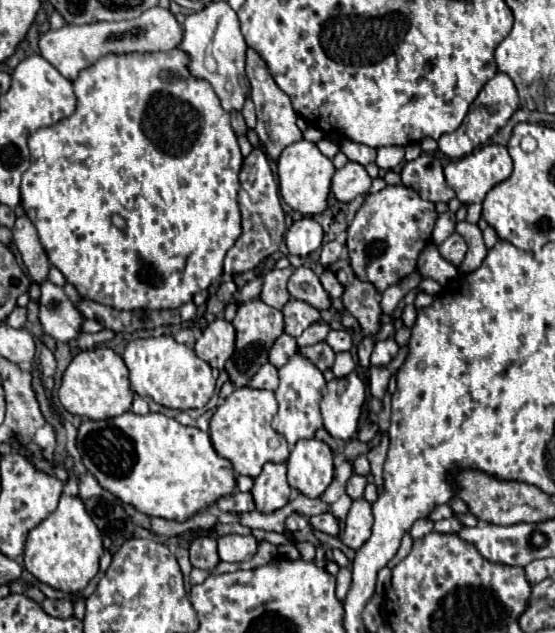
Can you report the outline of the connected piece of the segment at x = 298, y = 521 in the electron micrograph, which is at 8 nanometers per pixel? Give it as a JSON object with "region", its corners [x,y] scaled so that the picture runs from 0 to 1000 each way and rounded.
{"region":[[[526,810],[526,814],[515,820],[515,836],[519,836],[523,842],[530,842],[530,839],[548,839],[548,836],[555,836],[555,820],[544,817],[544,814],[537,814],[537,810]]]}

